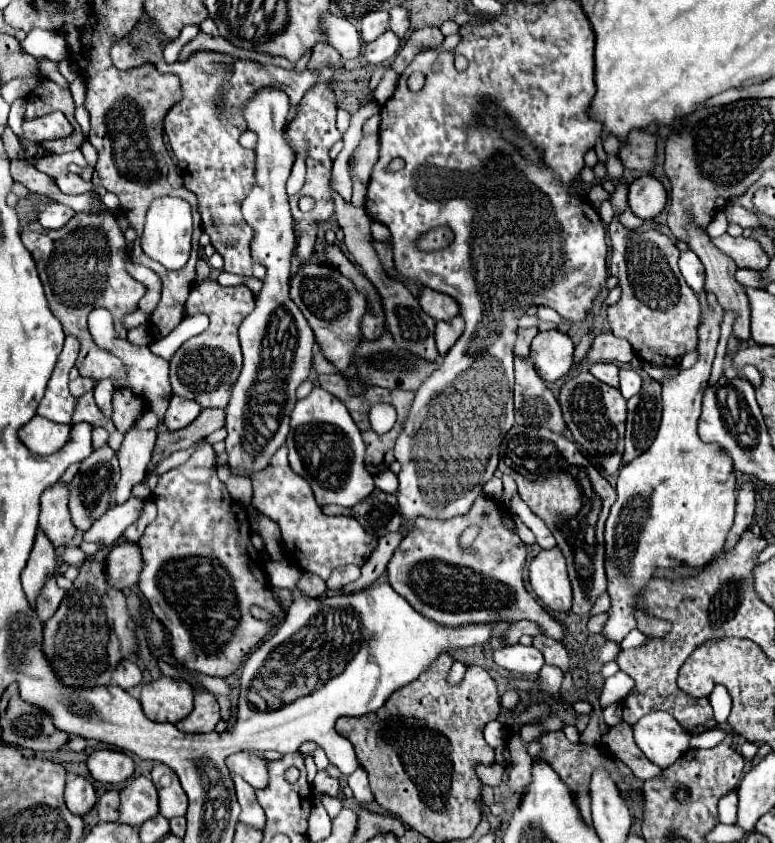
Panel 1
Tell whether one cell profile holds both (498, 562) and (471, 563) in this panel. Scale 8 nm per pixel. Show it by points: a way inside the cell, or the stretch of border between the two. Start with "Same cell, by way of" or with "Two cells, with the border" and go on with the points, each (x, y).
Same cell, by way of (485, 563)

